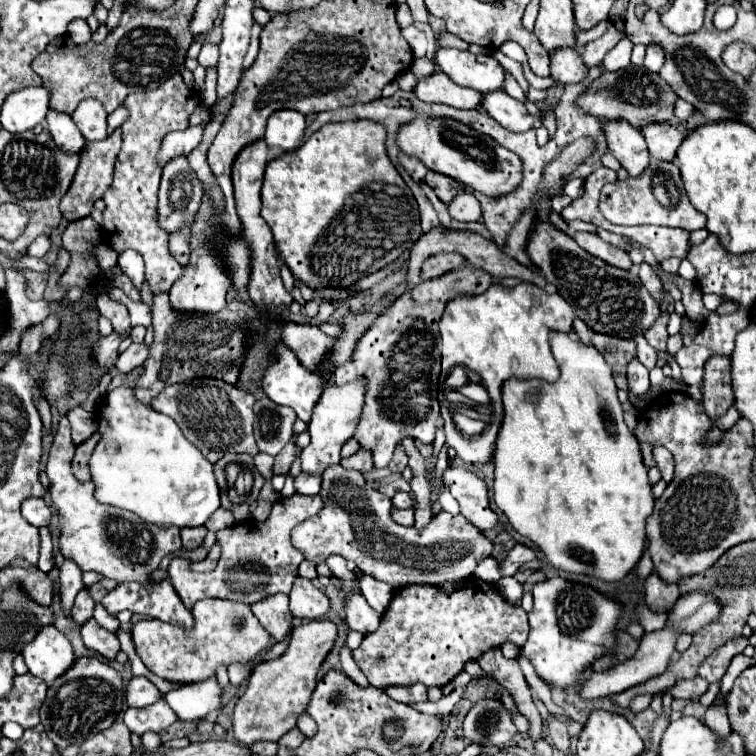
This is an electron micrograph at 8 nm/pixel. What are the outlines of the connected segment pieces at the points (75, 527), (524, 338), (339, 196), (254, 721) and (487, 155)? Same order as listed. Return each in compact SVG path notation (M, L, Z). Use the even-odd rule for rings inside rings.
M61 418L55 442L49 450L47 476L53 482L49 488L53 504L59 510L59 544L65 558L75 558L81 570L93 570L115 582L151 584L151 572L159 568L159 562L169 552L179 550L179 528L159 528L143 522L131 512L115 510L95 502L93 482L79 482L71 472L71 460L75 456L75 444L71 440L71 424Z
M527 282L517 284L515 288L503 288L495 284L481 296L455 298L447 304L441 318L441 326L439 326L442 340L441 377L446 378L455 366L465 366L467 370L475 370L475 374L479 374L483 384L487 386L491 400L499 400L501 386L505 384L505 380L511 380L511 378L517 378L517 380L539 378L545 382L555 382L559 378L559 366L547 342L549 330L569 334L573 332L573 320L575 320L575 314L571 306L559 294L547 294L545 290L539 290L537 286L531 286ZM533 298L541 300L539 306L533 304Z
M371 120L327 124L299 150L287 152L267 164L261 190L261 216L273 232L279 256L291 268L291 274L309 288L351 286L363 276L395 262L421 238L417 202L391 164L385 138L385 126Z
M329 618L313 620L299 628L293 628L293 640L283 656L277 660L261 662L255 666L247 692L239 698L233 716L235 738L247 746L259 740L277 742L283 734L297 726L297 718L307 710L311 694L317 686L317 672L323 660L329 656L337 640L337 626Z
M415 118L415 122L409 122L403 126L403 130L399 130L399 148L405 154L419 156L419 160L429 170L445 174L489 198L499 198L515 192L523 180L523 162L517 154L499 146L493 138L471 130L471 126L465 126L451 118Z

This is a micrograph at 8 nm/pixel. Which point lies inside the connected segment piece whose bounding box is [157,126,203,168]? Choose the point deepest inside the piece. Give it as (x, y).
(175, 144)

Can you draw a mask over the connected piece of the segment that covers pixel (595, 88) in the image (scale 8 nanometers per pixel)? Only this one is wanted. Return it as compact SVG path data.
M629 66L619 72L603 72L603 76L597 78L591 88L579 98L579 106L589 110L591 114L605 120L627 120L635 128L673 122L675 102L677 96L671 86L667 86L667 82L659 78L659 74L649 72L645 66Z

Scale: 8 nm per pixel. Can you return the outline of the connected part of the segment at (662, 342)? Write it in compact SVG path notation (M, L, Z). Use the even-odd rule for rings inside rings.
M661 312L659 318L655 320L655 324L645 332L645 340L655 348L655 350L661 350L661 352L667 352L667 320L669 320L669 314L667 312Z

